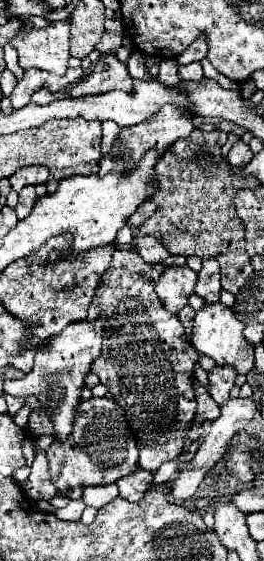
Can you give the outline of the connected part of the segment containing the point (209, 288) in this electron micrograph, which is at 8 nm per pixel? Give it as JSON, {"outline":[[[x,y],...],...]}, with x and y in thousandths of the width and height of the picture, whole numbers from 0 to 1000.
{"outline":[[[792,462],[769,465],[769,480],[754,483],[754,497],[739,508],[739,522],[769,529],[784,540],[822,540],[837,533],[837,504],[830,504],[830,469]]]}

